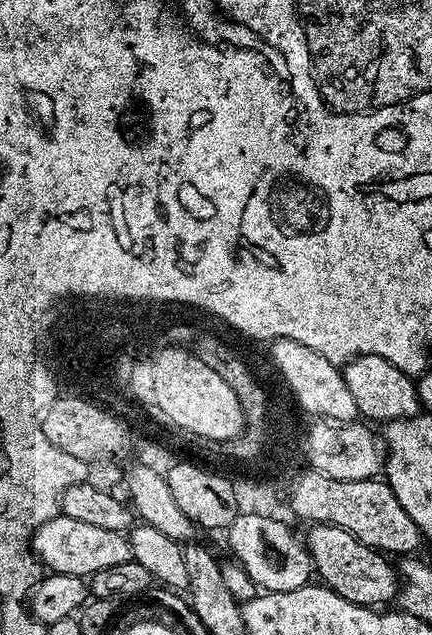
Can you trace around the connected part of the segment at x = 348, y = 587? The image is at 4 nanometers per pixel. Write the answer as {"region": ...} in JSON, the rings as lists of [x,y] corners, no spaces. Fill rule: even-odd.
{"region":[[[319,523],[310,528],[309,539],[307,538],[309,555],[313,559],[316,578],[324,586],[330,587],[335,593],[339,593],[339,597],[357,603],[360,607],[376,608],[378,605],[392,604],[396,600],[399,571],[394,564],[392,567],[388,563],[390,560],[382,552],[376,547],[363,545],[363,541],[347,533],[347,529],[339,529],[326,523]]]}

